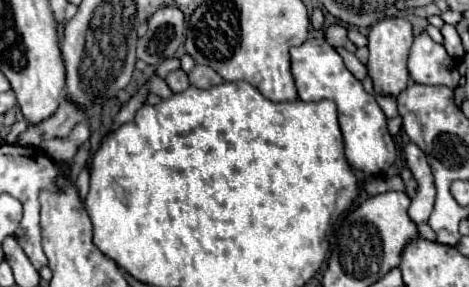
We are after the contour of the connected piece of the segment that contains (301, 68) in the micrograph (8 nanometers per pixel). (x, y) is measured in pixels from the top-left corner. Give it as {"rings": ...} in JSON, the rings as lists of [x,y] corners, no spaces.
{"rings":[[[309,38],[301,46],[291,48],[291,70],[301,100],[333,100],[337,104],[349,164],[367,174],[385,174],[397,156],[393,138],[387,132],[387,118],[375,102],[375,96],[365,92],[363,84],[345,68],[343,58],[335,52],[335,48],[327,44],[325,38]]]}

